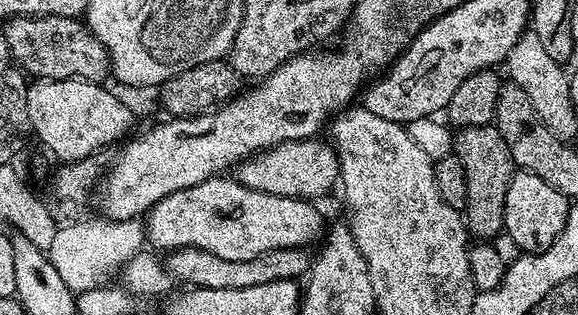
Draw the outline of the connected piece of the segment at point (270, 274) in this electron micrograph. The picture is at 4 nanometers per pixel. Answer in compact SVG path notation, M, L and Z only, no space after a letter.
M181 248L166 255L165 265L172 279L179 278L188 287L194 288L254 288L256 284L269 284L273 280L299 280L310 271L312 255L303 248L281 248L261 252L253 260L225 260L222 256L213 256L201 248Z

